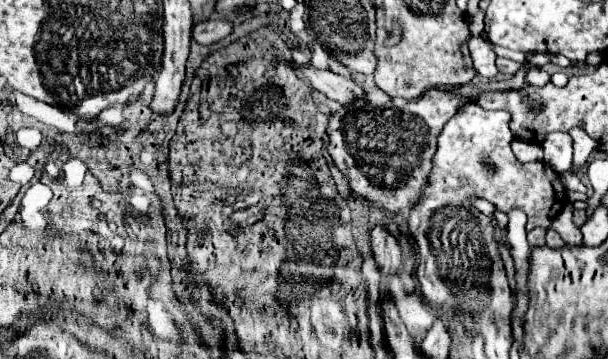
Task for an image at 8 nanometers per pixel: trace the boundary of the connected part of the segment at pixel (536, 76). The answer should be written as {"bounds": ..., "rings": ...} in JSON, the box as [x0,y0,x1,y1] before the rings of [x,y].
{"bounds":[526,69,550,87],"rings":[[[532,69],[526,75],[526,82],[534,86],[543,87],[550,82],[550,75],[543,69]]]}

